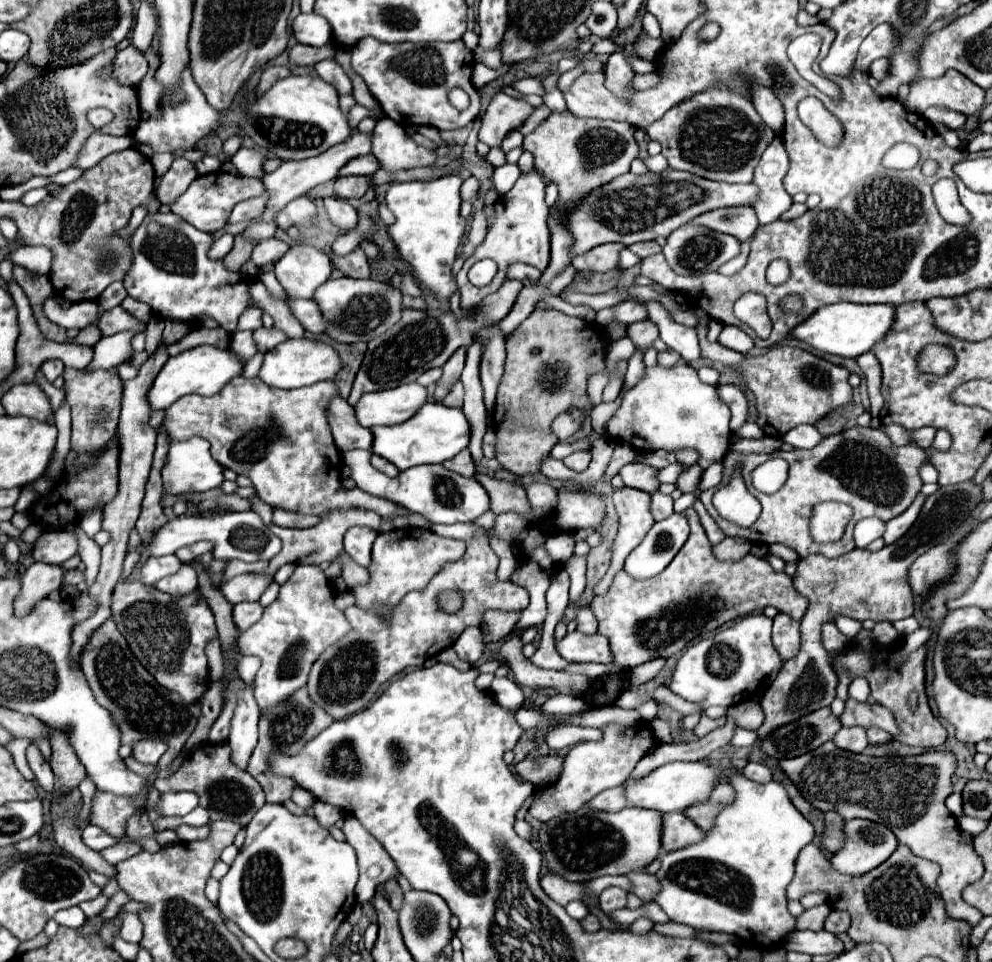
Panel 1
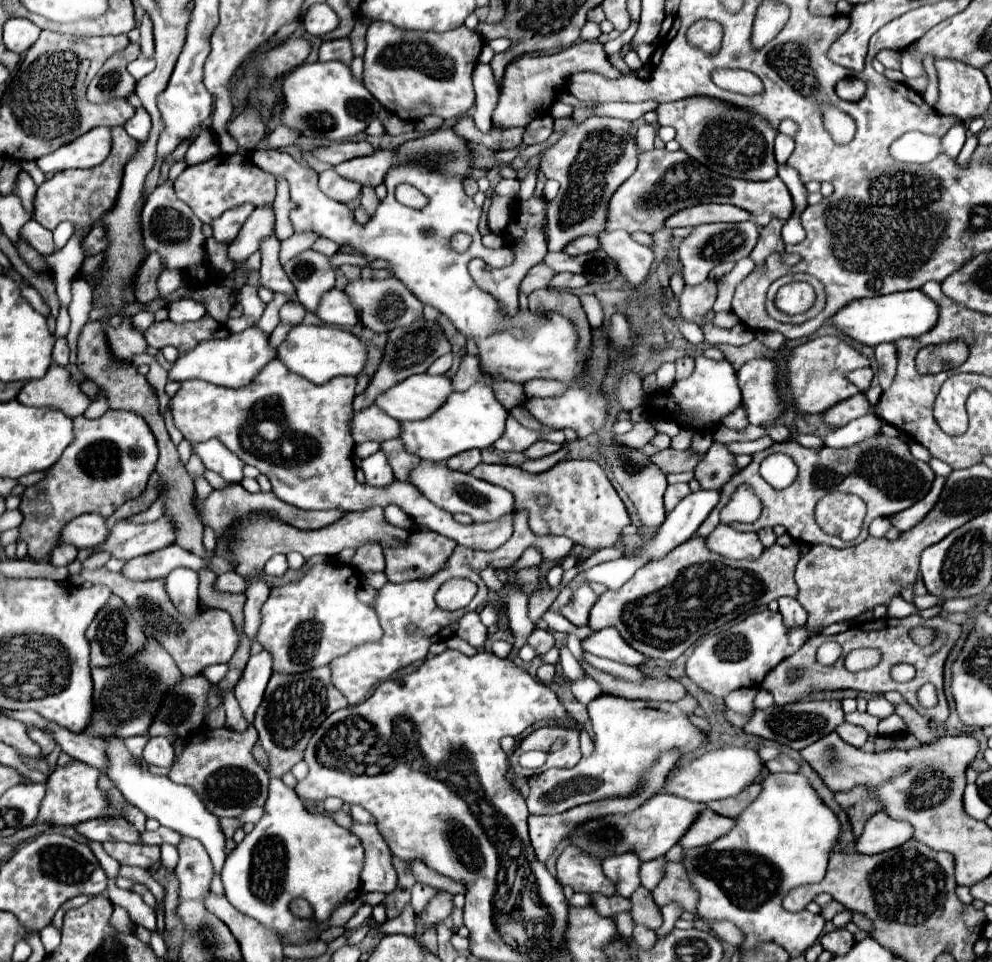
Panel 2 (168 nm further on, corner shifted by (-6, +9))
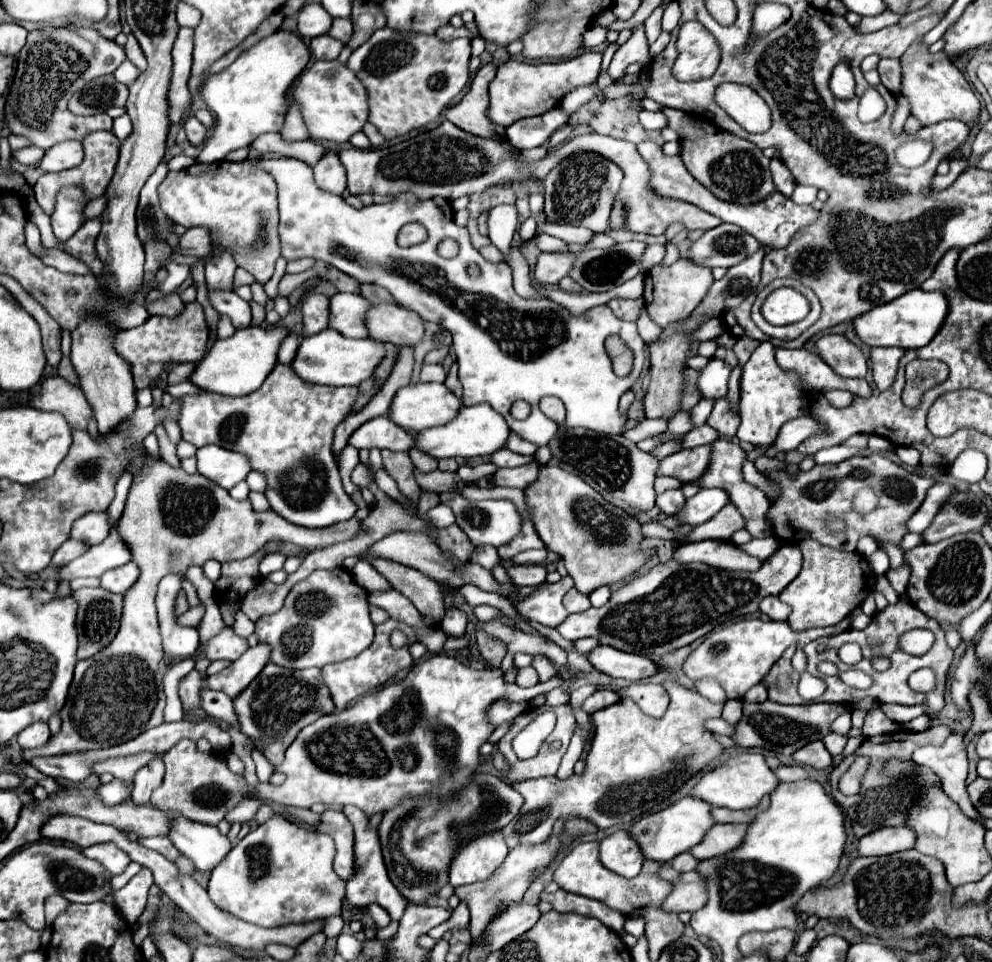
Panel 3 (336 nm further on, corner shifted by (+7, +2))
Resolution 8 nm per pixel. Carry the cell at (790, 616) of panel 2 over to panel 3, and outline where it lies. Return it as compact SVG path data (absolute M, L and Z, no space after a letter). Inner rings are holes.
M766 597L766 599L762 599L760 611L766 613L774 621L786 621L788 615L790 615L790 607L784 605L784 603L780 603L778 597Z

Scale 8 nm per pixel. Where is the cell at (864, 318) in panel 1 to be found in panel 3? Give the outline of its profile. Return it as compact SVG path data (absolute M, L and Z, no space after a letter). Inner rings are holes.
M914 289L914 291L908 291L900 297L896 297L894 301L890 301L886 305L874 307L872 311L858 315L852 321L852 325L854 325L856 335L868 347L918 349L918 347L924 347L926 343L930 343L932 335L936 335L936 331L944 323L946 313L948 313L948 301L946 301L944 293L940 293L940 291L928 293L922 289Z

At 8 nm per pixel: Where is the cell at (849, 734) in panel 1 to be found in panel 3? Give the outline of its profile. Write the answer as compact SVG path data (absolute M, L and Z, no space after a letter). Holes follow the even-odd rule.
M830 733L830 735L826 735L822 741L824 741L826 749L830 751L830 755L836 757L836 755L842 755L848 737L846 737L846 735L838 735L838 733Z

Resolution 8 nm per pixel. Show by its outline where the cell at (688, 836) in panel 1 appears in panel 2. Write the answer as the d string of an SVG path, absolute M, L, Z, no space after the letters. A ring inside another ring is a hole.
M707 808L705 812L701 812L701 816L697 818L697 824L693 824L693 828L689 828L689 832L681 838L679 844L683 848L707 846L707 844L715 842L717 838L725 836L733 826L735 826L733 818L719 816Z

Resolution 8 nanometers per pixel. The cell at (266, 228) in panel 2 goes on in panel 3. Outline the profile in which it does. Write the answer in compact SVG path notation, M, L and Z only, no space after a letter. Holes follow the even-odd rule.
M222 251L206 261L206 283L208 289L230 289L236 271L236 261L232 255Z

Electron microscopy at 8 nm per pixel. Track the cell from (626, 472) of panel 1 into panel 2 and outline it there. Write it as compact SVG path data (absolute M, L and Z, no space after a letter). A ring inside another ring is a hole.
M667 448L667 450L661 450L659 454L653 456L653 462L663 468L665 474L671 474L671 472L693 472L697 462L703 458L703 454L697 454L693 450L673 450L673 448Z

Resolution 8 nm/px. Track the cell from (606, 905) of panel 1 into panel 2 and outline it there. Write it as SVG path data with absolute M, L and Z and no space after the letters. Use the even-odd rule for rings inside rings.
M625 852L623 856L609 856L603 860L605 874L617 884L617 894L629 898L639 886L639 866L641 860L633 852Z

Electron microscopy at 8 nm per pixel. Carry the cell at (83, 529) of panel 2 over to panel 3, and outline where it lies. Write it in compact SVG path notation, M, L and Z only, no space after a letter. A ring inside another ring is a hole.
M86 513L74 521L70 537L80 539L84 543L98 545L108 537L108 531L110 531L110 525L108 525L106 513Z

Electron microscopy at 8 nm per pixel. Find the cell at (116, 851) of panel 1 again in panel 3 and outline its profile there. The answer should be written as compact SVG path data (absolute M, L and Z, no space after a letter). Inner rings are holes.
M162 835L148 837L148 839L138 839L138 843L144 845L144 847L148 847L148 849L154 849L154 851L162 853L170 861L174 861L180 855L180 851L172 845L172 841L168 841L168 837L162 837Z

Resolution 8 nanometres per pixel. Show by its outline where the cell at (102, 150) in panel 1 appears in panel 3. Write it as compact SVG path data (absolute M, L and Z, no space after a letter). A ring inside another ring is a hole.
M64 141L50 147L38 167L42 171L64 171L76 167L84 159L84 149L80 141Z

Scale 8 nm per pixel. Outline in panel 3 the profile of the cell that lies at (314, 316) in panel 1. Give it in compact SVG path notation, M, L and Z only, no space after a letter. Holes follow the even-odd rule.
M336 293L330 299L330 329L336 329L344 337L368 337L364 323L364 313L368 311L368 307L370 303L362 295Z

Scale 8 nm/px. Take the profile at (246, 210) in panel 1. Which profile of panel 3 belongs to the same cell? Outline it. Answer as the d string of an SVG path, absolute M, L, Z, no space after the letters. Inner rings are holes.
M192 227L180 237L180 251L184 255L208 255L212 253L212 235L208 235L208 227Z

